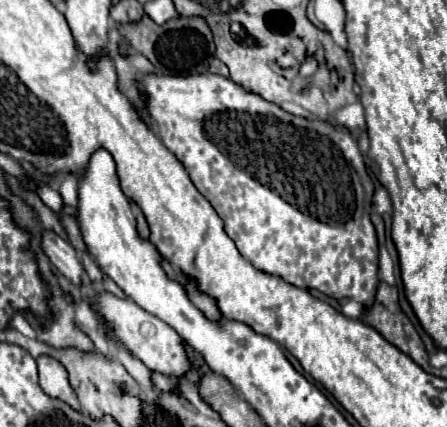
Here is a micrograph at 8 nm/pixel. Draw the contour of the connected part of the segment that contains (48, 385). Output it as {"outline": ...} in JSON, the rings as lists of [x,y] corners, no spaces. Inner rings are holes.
{"outline":[[[40,356],[38,358],[38,374],[40,374],[40,386],[42,390],[48,394],[48,396],[54,396],[54,398],[60,398],[64,400],[66,404],[70,404],[72,408],[76,410],[82,410],[78,400],[76,400],[76,394],[74,390],[70,388],[68,384],[68,374],[66,370],[52,358],[48,356]]]}

